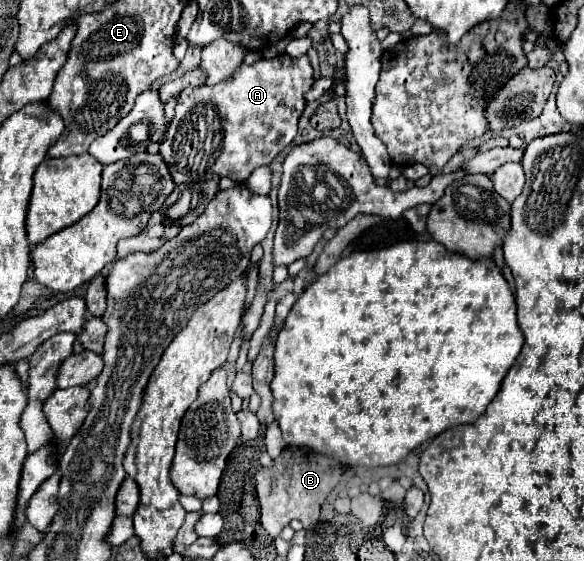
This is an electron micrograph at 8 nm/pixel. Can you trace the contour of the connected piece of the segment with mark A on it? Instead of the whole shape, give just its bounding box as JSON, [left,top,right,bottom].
[159,55,313,183]

